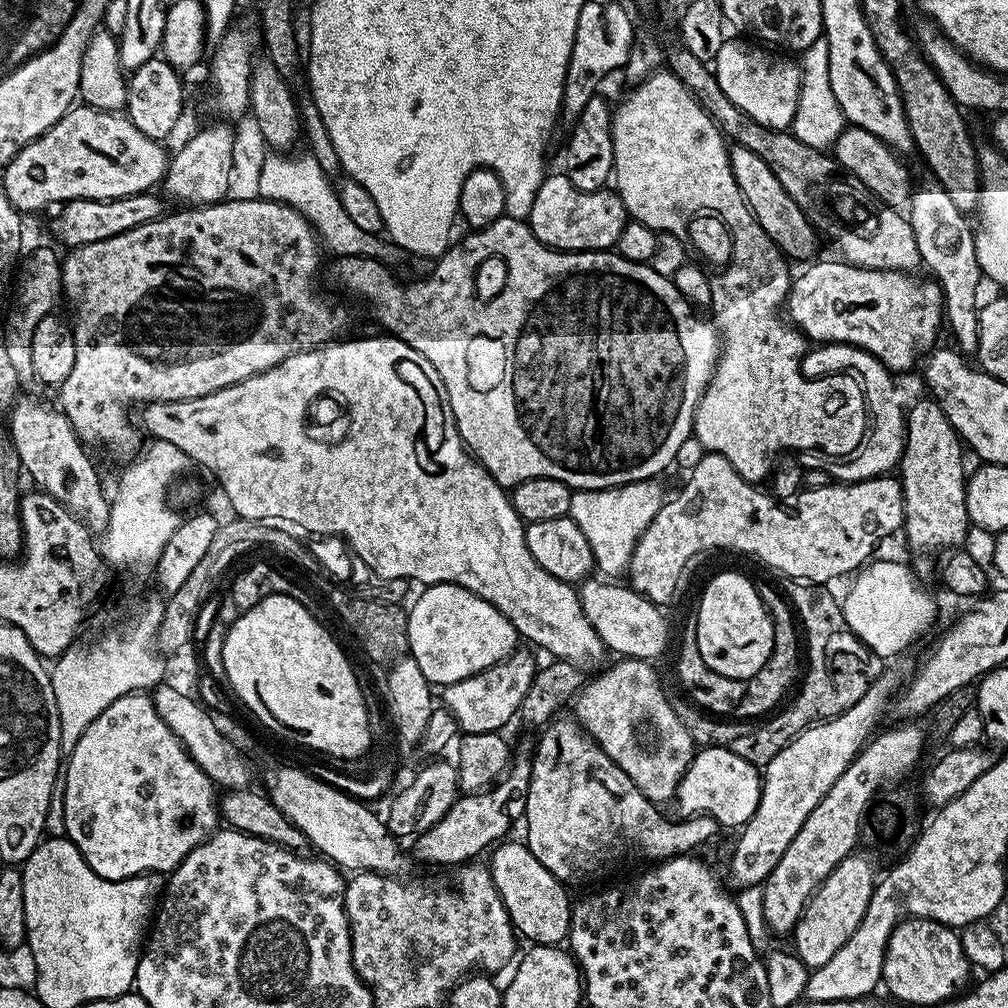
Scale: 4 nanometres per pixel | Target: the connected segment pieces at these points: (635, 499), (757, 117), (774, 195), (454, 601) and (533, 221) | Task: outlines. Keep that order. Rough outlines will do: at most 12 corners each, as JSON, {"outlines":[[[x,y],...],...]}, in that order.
{"outlines":[[[655,479],[573,491],[605,577],[627,569],[666,495]],[[725,39],[714,71],[754,122],[791,129],[799,63]],[[746,146],[729,151],[738,190],[789,261],[811,261],[801,201]],[[457,584],[408,613],[408,652],[433,686],[517,651],[516,627]],[[548,174],[526,223],[550,248],[617,247],[629,220],[614,190]]]}

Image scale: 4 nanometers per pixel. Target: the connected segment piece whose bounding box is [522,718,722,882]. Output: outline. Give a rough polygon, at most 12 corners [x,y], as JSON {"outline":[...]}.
{"outline":[[575,719],[541,731],[522,813],[561,882],[721,835],[675,824]]}

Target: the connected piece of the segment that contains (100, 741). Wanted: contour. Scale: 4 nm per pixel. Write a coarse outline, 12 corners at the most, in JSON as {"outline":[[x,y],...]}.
{"outline":[[151,695],[115,700],[62,775],[107,880],[171,874],[218,792]]}

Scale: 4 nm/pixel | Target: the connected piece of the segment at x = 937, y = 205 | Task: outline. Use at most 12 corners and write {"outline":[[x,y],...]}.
{"outline":[[938,183],[906,205],[955,347],[975,353],[982,273],[969,217]]}

